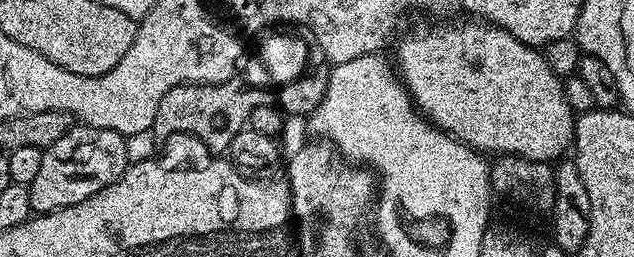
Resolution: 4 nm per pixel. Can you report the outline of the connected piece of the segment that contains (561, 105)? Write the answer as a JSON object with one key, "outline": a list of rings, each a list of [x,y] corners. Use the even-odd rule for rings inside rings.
{"outline":[[[481,21],[447,23],[450,23],[447,27],[414,31],[398,47],[396,71],[415,108],[435,127],[453,135],[472,151],[490,157],[518,155],[537,163],[561,160],[565,156],[562,154],[571,150],[576,116],[566,100],[563,80],[552,73],[545,54],[521,43],[502,27],[492,27]]]}

